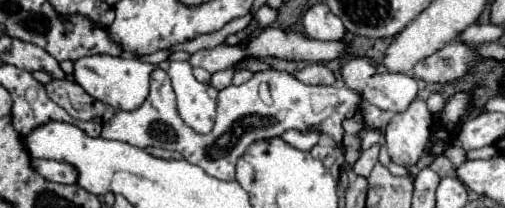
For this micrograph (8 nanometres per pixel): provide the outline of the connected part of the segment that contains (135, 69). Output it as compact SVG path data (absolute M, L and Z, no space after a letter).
M90 55L74 61L74 81L98 101L112 105L116 111L138 109L148 97L148 81L154 65L142 63L138 59L122 59L112 55Z

